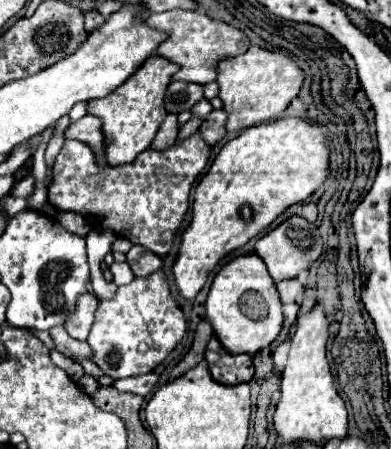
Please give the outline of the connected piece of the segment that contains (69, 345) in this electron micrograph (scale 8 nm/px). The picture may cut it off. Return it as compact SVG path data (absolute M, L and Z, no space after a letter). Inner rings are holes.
M54 327L50 331L52 339L54 339L54 345L60 353L64 353L66 357L70 359L90 359L92 361L92 349L88 347L88 343L82 343L82 341L76 341L72 339L64 327Z

